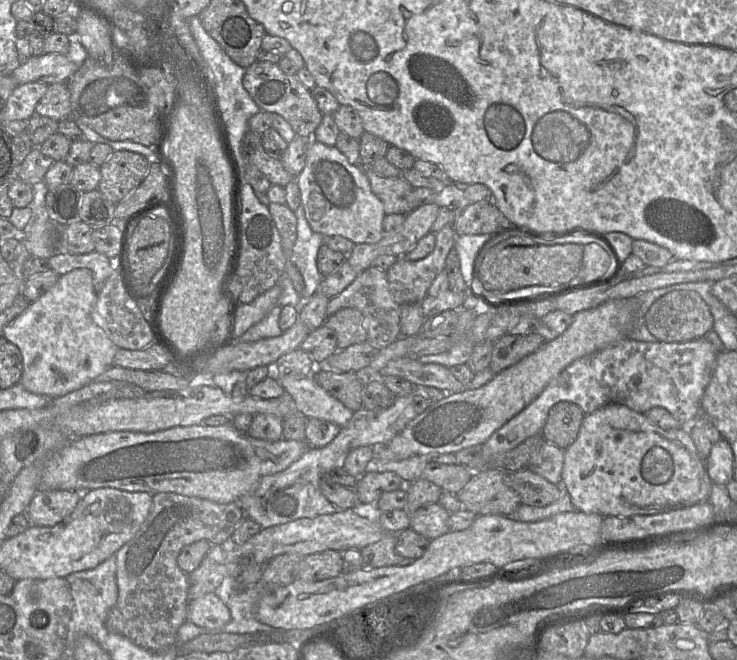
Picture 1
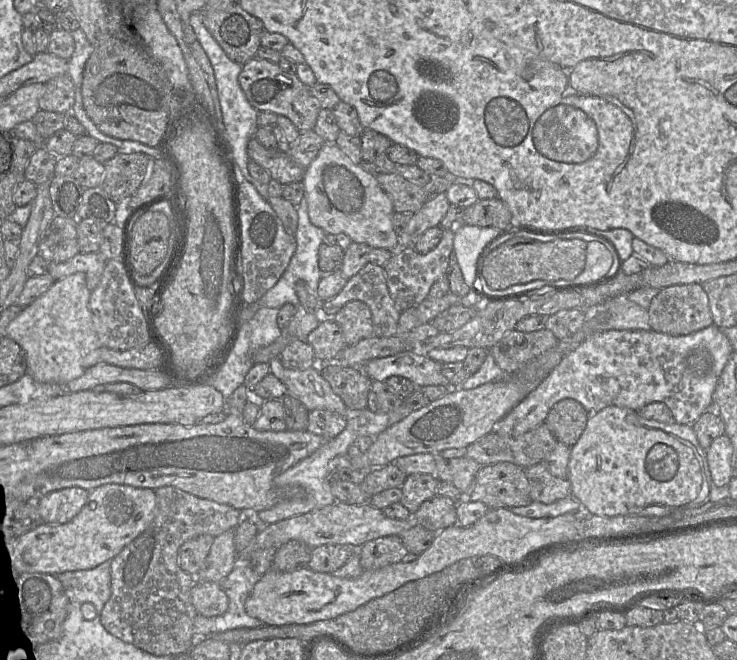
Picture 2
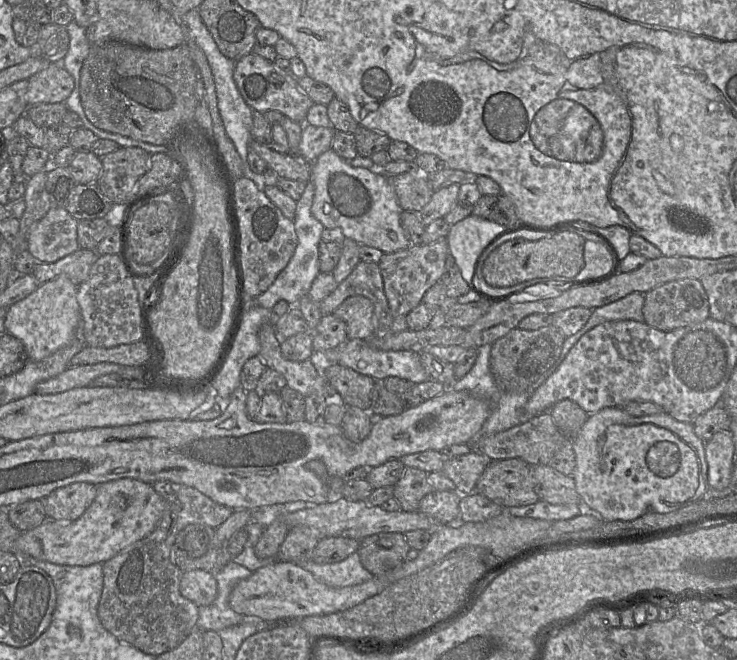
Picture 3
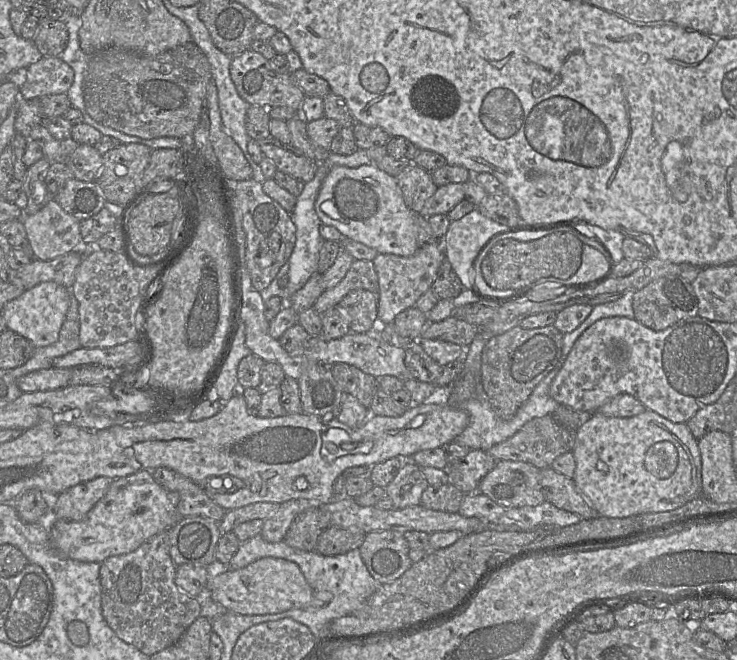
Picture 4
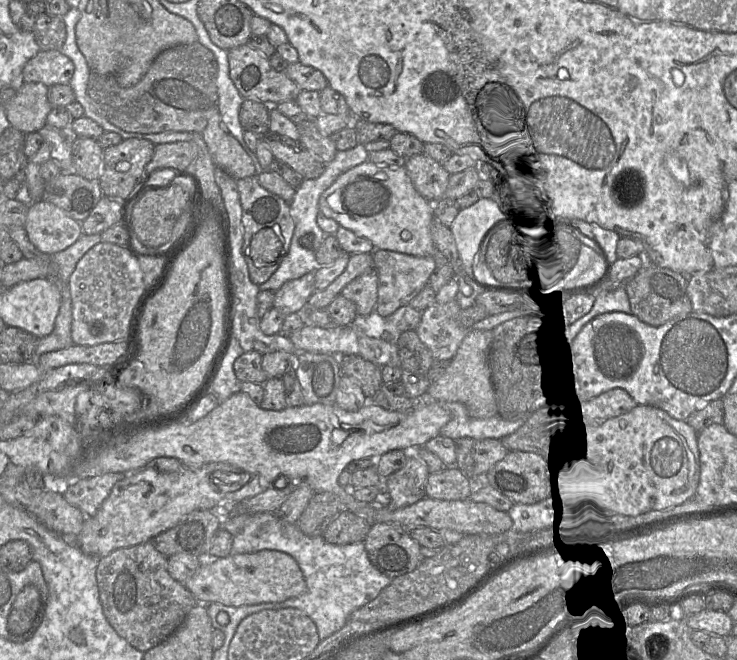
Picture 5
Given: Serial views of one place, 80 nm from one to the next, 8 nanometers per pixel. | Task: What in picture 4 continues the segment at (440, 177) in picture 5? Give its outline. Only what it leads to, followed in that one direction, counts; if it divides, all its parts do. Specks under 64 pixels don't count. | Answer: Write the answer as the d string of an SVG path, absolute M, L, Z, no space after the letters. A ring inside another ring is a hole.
M411 162L395 177L405 203L416 213L422 211L426 201L438 188L432 179L431 173L414 162Z

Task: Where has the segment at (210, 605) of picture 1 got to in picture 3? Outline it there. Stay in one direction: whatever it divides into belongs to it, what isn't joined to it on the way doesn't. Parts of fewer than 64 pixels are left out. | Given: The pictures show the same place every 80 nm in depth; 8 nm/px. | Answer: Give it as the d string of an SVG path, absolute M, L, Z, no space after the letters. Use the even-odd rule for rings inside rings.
M202 569L182 572L180 593L198 607L208 606L217 597L217 583L214 572Z

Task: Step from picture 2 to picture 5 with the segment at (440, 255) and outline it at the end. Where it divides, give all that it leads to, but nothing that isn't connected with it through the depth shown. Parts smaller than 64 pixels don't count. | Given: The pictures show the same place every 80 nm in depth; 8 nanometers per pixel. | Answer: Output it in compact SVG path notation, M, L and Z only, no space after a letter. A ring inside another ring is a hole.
M374 250L373 261L378 276L378 296L375 312L387 319L396 310L408 306L426 287L435 270L434 257L415 257L389 250Z

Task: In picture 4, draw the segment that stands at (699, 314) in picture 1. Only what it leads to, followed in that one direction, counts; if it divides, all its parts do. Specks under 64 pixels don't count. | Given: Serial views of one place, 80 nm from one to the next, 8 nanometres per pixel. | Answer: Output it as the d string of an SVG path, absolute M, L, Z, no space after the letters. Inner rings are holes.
M669 275L656 279L633 293L634 318L643 326L664 330L677 322L698 315L698 299L691 284L691 278Z

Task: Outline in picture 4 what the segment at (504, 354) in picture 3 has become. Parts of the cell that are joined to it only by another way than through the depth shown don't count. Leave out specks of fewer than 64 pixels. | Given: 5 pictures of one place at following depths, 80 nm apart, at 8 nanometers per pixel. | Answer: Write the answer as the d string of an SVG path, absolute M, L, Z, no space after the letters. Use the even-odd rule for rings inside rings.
M518 325L487 339L482 352L481 383L493 410L501 419L511 419L537 384L557 365L562 352L562 338L563 334L554 325L534 329L524 329Z

